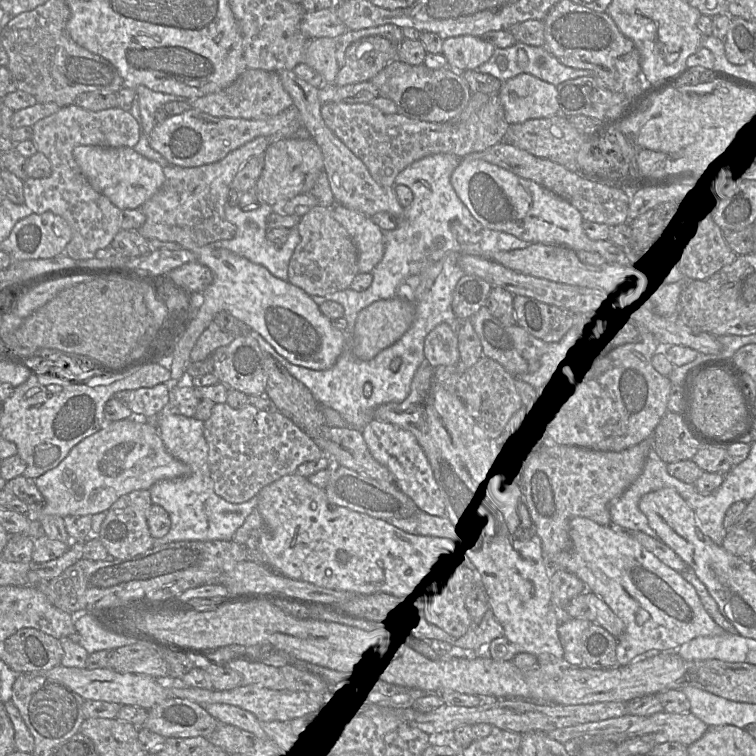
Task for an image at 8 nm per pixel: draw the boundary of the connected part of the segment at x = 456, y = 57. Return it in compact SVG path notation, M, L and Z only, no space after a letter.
M463 35L443 39L442 54L451 70L477 70L489 61L496 47L482 37Z

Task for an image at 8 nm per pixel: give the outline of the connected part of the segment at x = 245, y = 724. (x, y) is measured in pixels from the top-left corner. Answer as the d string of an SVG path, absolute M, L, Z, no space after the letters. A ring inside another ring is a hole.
M214 703L204 705L204 708L220 723L236 726L261 739L267 737L264 730L260 726L258 719L252 713L240 707L229 704Z

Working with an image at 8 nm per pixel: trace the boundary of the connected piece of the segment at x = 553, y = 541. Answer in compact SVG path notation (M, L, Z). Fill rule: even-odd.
M653 438L642 441L621 452L601 452L591 449L551 447L537 457L530 458L523 482L522 493L529 514L541 539L542 552L548 564L554 566L554 558L570 547L569 526L575 517L585 517L599 525L611 525L610 506L640 476L646 459L653 449Z

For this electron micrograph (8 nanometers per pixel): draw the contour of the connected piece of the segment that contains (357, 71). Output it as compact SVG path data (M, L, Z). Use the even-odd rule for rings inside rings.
M380 36L364 37L352 43L346 51L346 62L335 79L338 86L370 81L381 72L392 60L397 58L398 46Z

